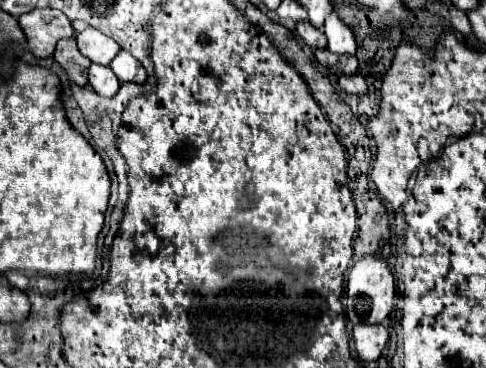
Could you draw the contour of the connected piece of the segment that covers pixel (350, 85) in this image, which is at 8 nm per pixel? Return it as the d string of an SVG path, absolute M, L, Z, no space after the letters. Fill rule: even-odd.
M354 72L354 74L338 74L338 86L344 88L346 92L350 94L364 94L366 92L366 80L362 78L360 72Z

